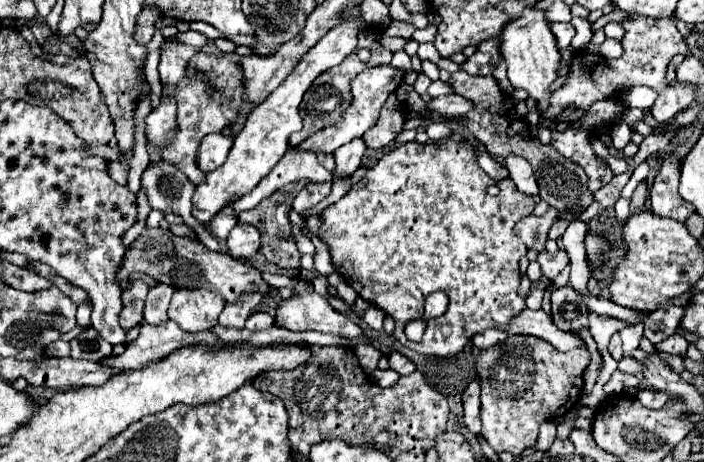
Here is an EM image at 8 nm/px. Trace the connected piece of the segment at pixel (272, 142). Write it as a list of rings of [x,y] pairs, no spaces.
[[[356,17],[356,19],[346,19],[346,21],[338,23],[336,27],[332,27],[300,59],[300,63],[294,67],[294,71],[282,81],[282,87],[278,87],[264,103],[260,103],[248,115],[242,131],[234,139],[234,145],[230,149],[230,155],[228,155],[226,163],[222,167],[218,167],[218,169],[210,171],[208,177],[206,177],[206,183],[202,183],[202,185],[196,187],[194,199],[192,199],[192,215],[194,215],[194,219],[198,219],[200,223],[208,225],[218,211],[222,211],[226,205],[238,201],[242,195],[250,193],[272,171],[272,167],[282,159],[282,155],[290,147],[288,137],[294,131],[302,129],[300,103],[302,103],[304,93],[308,91],[308,87],[312,85],[312,81],[318,75],[322,75],[330,67],[342,63],[356,49],[358,33],[360,33],[358,27],[364,27],[364,25],[366,23],[362,21],[362,17]]]

